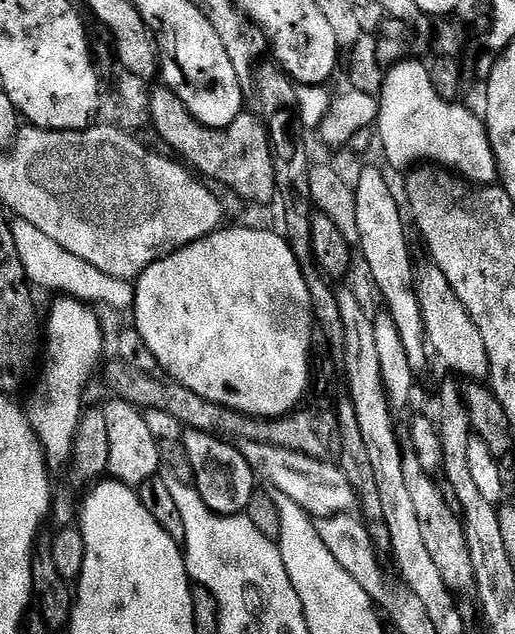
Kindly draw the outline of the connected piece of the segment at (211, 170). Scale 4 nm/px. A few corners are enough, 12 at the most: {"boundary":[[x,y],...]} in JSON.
{"boundary":[[165,85],[150,126],[200,176],[247,205],[276,198],[258,114],[198,123]]}

